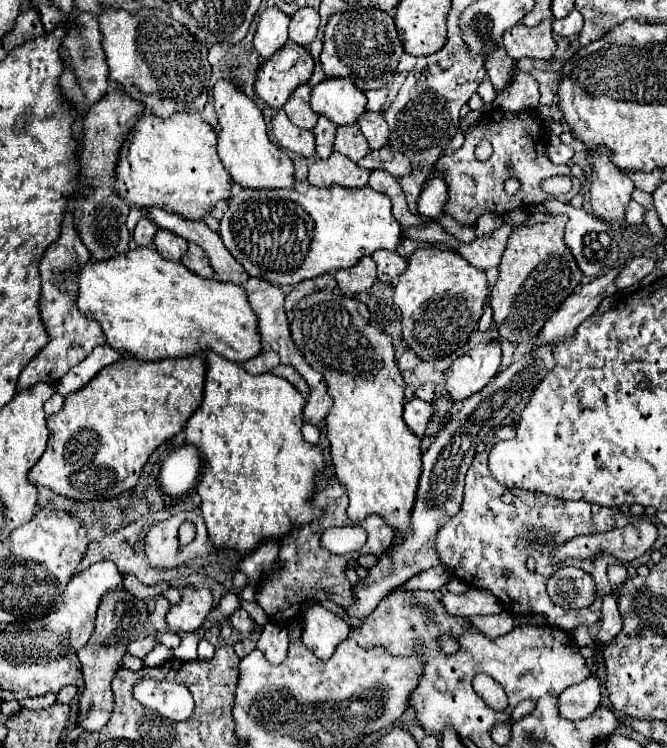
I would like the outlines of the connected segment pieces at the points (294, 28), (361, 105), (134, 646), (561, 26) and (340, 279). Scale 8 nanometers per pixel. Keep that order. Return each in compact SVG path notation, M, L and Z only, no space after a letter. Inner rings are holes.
M304 7L292 15L290 21L290 41L298 45L310 45L318 33L320 15L312 7Z
M330 77L312 89L310 105L336 125L350 125L366 111L366 95L348 79Z
M146 637L146 639L136 639L136 641L130 641L128 647L126 647L126 653L130 655L136 655L136 657L144 657L148 655L148 651L152 651L152 647L156 645L156 637Z
M572 9L568 17L558 19L558 21L554 21L554 25L552 25L554 33L556 33L556 35L560 35L560 37L576 35L576 33L580 33L580 31L582 31L582 27L584 27L584 17L582 17L582 15L580 15L580 11L576 11L576 9Z
M362 257L354 267L336 271L334 277L344 295L356 295L370 289L376 281L376 263L372 257Z

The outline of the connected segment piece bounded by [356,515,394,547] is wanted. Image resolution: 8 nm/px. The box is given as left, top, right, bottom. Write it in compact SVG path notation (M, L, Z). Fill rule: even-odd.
M372 515L356 525L362 525L368 533L368 547L390 547L394 535L392 529L384 523L384 519L380 519L378 515Z

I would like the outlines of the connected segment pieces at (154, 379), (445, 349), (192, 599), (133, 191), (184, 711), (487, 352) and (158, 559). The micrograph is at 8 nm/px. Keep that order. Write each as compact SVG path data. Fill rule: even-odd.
M202 355L160 361L122 357L104 367L86 387L66 397L60 413L48 417L48 447L28 479L76 501L108 499L132 489L150 453L172 439L202 403L204 375Z
M420 247L420 249L416 249L416 251L412 253L412 257L408 259L406 271L396 279L396 287L394 287L394 303L396 303L396 305L400 307L400 311L402 311L402 337L404 337L404 341L408 343L408 347L410 347L422 361L436 361L436 359L442 359L442 357L446 357L446 355L452 355L454 351L458 351L458 349L468 341L470 333L476 331L478 321L480 321L480 317L482 317L482 313L484 313L484 303L486 303L488 291L490 291L490 289L488 289L486 273L480 271L480 269L476 269L476 267L472 267L472 265L470 265L466 259L462 259L456 251L452 251L452 249L438 249L438 247Z
M190 585L180 589L180 603L172 603L166 613L166 623L178 635L198 631L204 617L212 611L214 599L208 589L194 589Z
M174 113L168 119L142 117L126 143L116 165L116 191L130 205L164 209L190 221L202 221L220 199L230 199L232 179L216 153L216 131L200 113Z
M140 679L133 688L134 699L142 703L144 707L172 719L172 721L184 721L194 711L194 699L188 691L188 687L178 683L160 683L154 679Z
M496 341L476 345L472 351L462 355L444 373L448 395L454 401L464 401L486 387L498 373L500 355L500 345Z
M190 511L190 513L178 513L174 517L170 517L168 521L156 523L146 537L146 555L148 561L154 567L176 567L192 557L198 555L208 555L212 553L214 547L208 541L208 533L206 533L206 525L204 519L200 515L200 511ZM190 521L196 527L196 539L188 545L180 545L178 543L178 527Z

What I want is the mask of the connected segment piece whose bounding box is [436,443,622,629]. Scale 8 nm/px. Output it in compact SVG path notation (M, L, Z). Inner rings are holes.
M488 443L486 449L474 457L466 473L462 513L442 525L436 535L436 549L442 565L446 565L448 571L466 585L490 589L504 605L502 609L510 615L542 615L550 625L560 629L574 629L578 625L592 627L600 619L602 597L612 593L607 576L608 566L622 562L602 552L594 560L568 558L554 566L550 563L550 555L556 545L576 535L608 531L608 519L616 523L614 511L608 513L608 507L592 505L590 523L590 503L586 501L562 501L546 495L508 491L492 479L488 471L488 453L492 445L494 443ZM565 566L577 567L592 575L597 587L598 605L584 609L562 609L552 603L546 591L546 581L556 569ZM504 569L510 569L510 577L502 575Z

